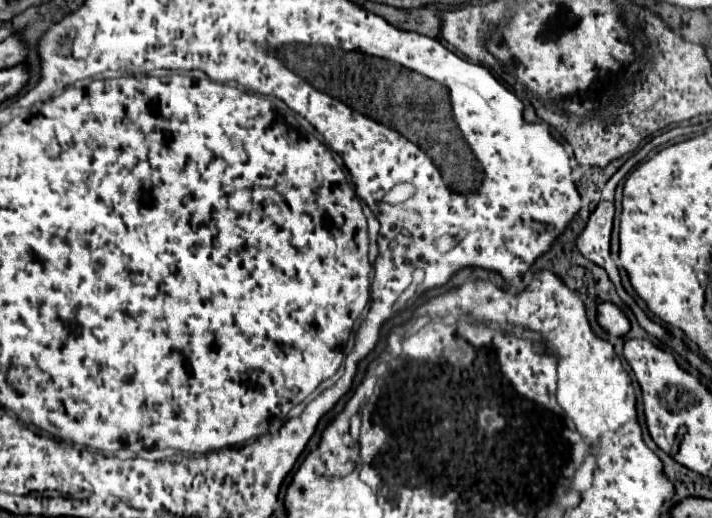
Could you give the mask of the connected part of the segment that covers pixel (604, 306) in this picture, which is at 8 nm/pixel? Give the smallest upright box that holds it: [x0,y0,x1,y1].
[597,302,629,336]

